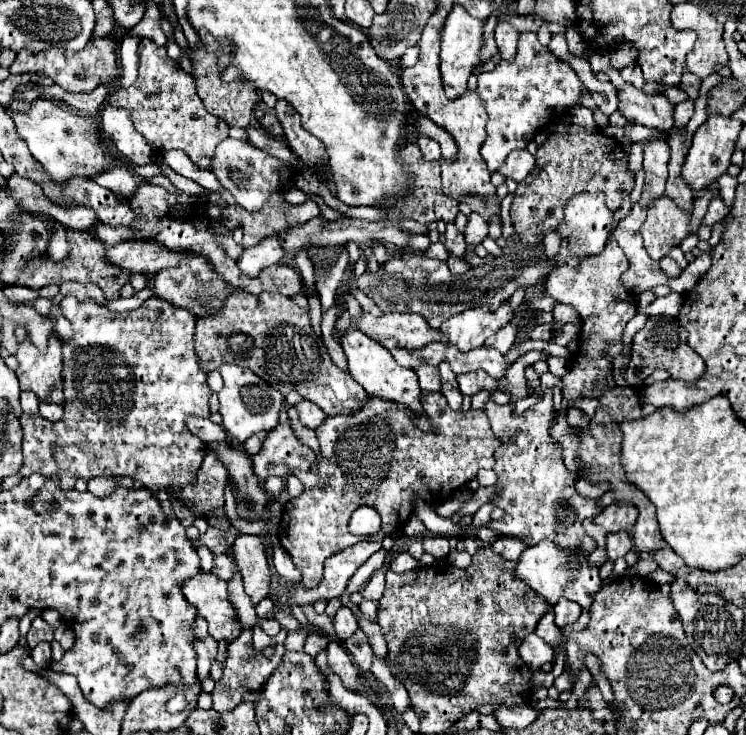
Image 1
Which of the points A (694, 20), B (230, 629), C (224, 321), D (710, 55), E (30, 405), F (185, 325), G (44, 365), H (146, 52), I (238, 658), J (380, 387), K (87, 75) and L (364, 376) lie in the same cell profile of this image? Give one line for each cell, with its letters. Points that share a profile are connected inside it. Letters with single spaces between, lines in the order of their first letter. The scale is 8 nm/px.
A D
B
C
E
F
G
H
I
J L
K

